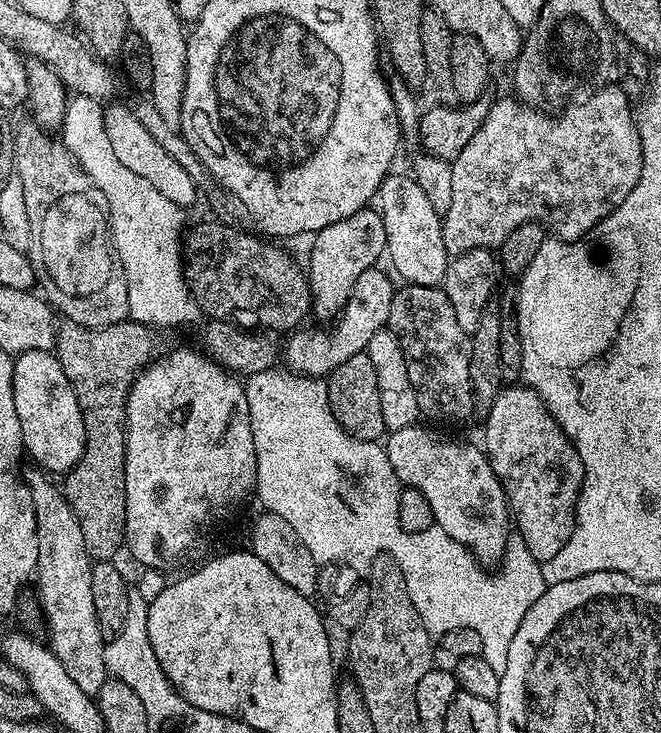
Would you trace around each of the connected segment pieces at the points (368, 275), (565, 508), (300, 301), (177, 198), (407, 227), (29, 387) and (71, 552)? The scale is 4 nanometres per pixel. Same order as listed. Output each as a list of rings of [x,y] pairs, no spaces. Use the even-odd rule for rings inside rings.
[[[376,266],[370,268],[354,282],[353,292],[329,332],[324,328],[304,326],[287,337],[288,345],[283,345],[282,360],[289,364],[287,367],[293,373],[327,378],[335,368],[342,366],[342,362],[346,362],[346,358],[354,358],[354,354],[365,351],[374,334],[387,329],[390,302],[394,302],[396,288],[388,281],[387,274],[379,270]]]
[[[501,387],[492,404],[487,405],[488,417],[484,420],[484,455],[488,457],[490,466],[502,486],[504,496],[508,499],[508,511],[518,531],[519,539],[524,541],[541,562],[553,558],[575,528],[576,500],[580,487],[584,484],[584,467],[578,458],[576,448],[568,440],[568,436],[558,426],[558,422],[546,410],[542,398],[533,388]]]
[[[228,222],[213,223],[191,225],[182,240],[184,279],[201,313],[245,330],[288,334],[299,329],[312,307],[305,269],[267,239],[239,232]]]
[[[109,103],[104,108],[106,138],[110,138],[110,150],[114,150],[114,158],[118,158],[118,162],[122,162],[126,170],[134,170],[138,178],[146,178],[146,182],[150,182],[150,186],[154,186],[154,190],[160,191],[165,198],[170,198],[170,202],[187,209],[188,204],[194,203],[196,196],[198,198],[195,182],[186,174],[186,170],[182,170],[182,166],[178,166],[178,162],[174,162],[174,158],[170,158],[170,154],[166,154],[166,150],[162,150],[158,142],[154,142],[150,130],[146,130],[146,126],[138,122],[135,111],[116,103]]]
[[[392,172],[380,184],[376,196],[384,224],[386,256],[390,258],[401,281],[414,285],[441,285],[450,259],[442,240],[443,219],[434,210],[422,188],[411,175]]]
[[[30,350],[19,353],[12,365],[12,381],[14,382],[14,410],[18,410],[18,422],[22,426],[24,451],[30,457],[33,465],[39,466],[45,473],[63,473],[64,468],[64,407],[70,404],[70,389],[64,367],[52,352]]]
[[[32,470],[26,476],[28,493],[32,495],[32,505],[36,515],[36,533],[38,534],[38,562],[34,573],[34,585],[36,592],[40,595],[38,607],[42,613],[43,623],[48,623],[48,640],[52,652],[66,668],[66,674],[74,680],[75,685],[87,694],[95,697],[109,679],[108,667],[104,665],[105,635],[100,631],[99,620],[95,614],[93,591],[91,589],[91,570],[93,559],[88,555],[82,530],[78,526],[78,518],[74,518],[72,507],[68,505],[68,499],[59,487],[51,484],[49,477],[43,471]]]

